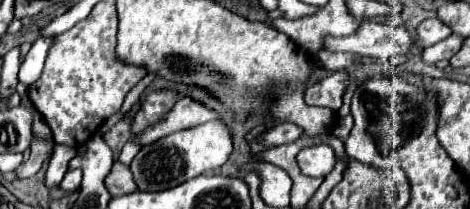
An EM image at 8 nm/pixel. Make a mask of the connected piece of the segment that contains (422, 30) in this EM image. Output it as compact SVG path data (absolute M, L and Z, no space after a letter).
M429 18L429 20L423 20L423 22L419 24L419 28L417 28L417 38L419 38L417 44L419 44L421 48L433 46L433 44L445 40L445 38L451 36L451 34L453 34L453 30L451 30L447 24L439 22L439 18Z

